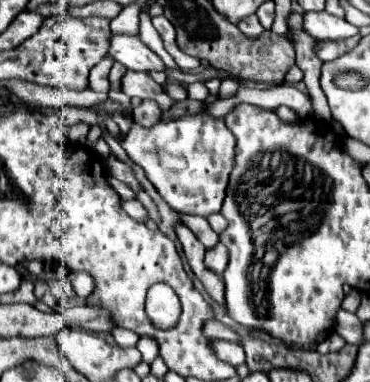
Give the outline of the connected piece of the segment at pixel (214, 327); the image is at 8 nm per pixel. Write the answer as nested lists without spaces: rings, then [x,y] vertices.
[[[213,319],[213,321],[207,321],[205,323],[205,335],[207,337],[213,337],[213,339],[227,339],[227,341],[237,341],[237,343],[241,343],[241,337],[233,331],[233,329],[229,329],[229,327],[225,327],[221,321],[217,321],[217,319]]]

